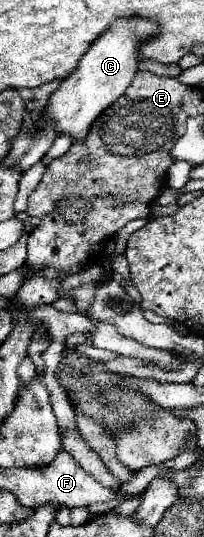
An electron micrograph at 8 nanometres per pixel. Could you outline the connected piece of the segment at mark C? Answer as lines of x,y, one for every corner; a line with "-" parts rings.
121,18
113,22
111,28
91,44
87,54
81,58
77,70
67,76
49,96
45,118
47,122
53,122
59,136
71,136
73,142
87,140
91,124
97,120
97,116
107,106
111,106
131,84
139,64
139,42
145,42
151,34
155,34
155,28
155,22
143,18

